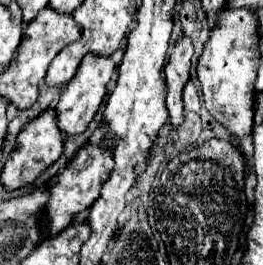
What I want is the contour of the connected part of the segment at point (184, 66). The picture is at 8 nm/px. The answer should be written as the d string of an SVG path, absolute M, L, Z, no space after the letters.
M181 37L169 55L169 63L165 65L165 79L167 79L167 109L171 113L171 125L179 127L185 121L183 113L183 99L181 91L189 81L193 45L189 37Z

